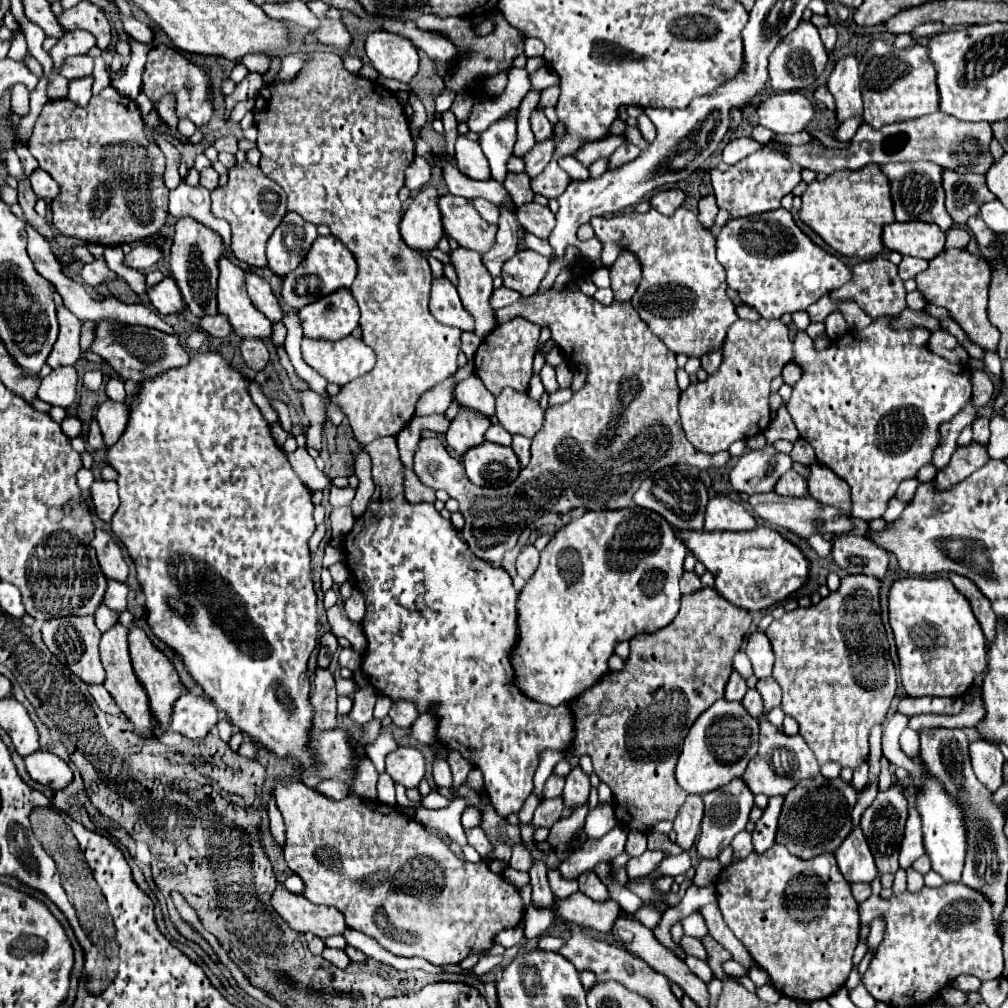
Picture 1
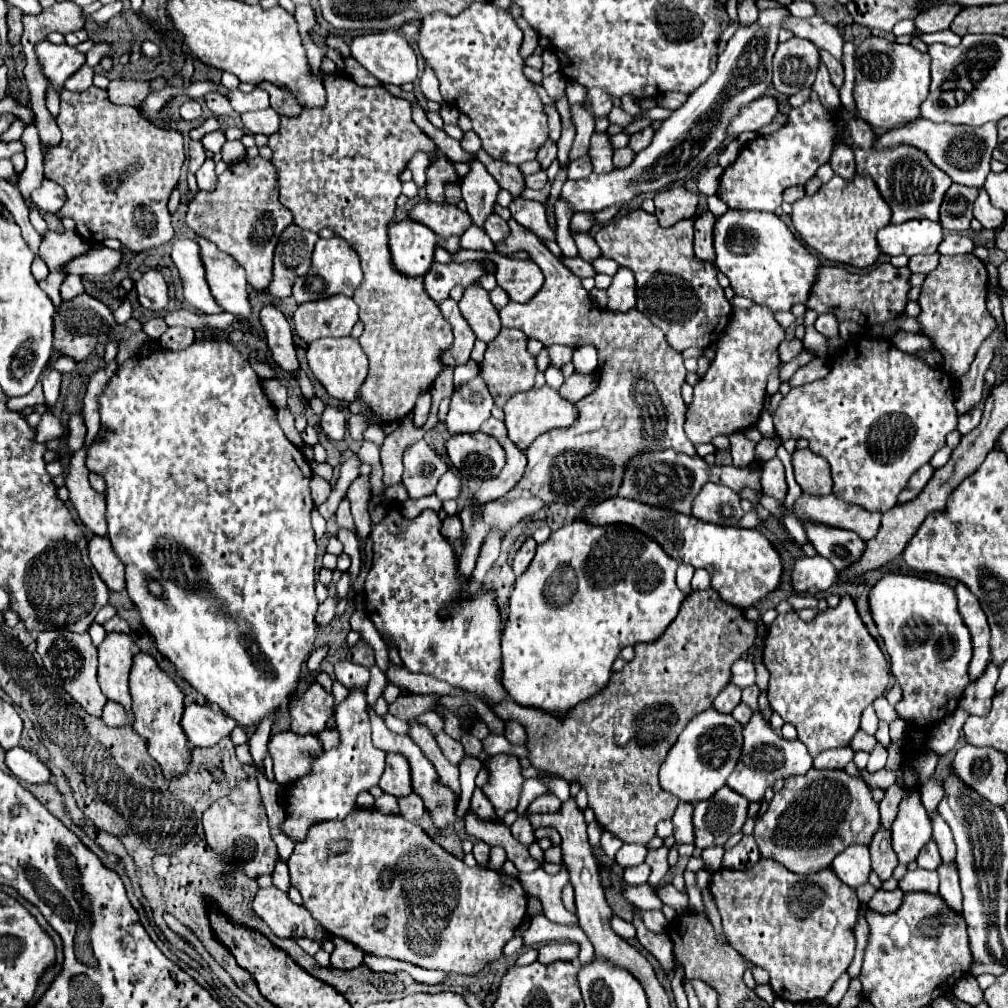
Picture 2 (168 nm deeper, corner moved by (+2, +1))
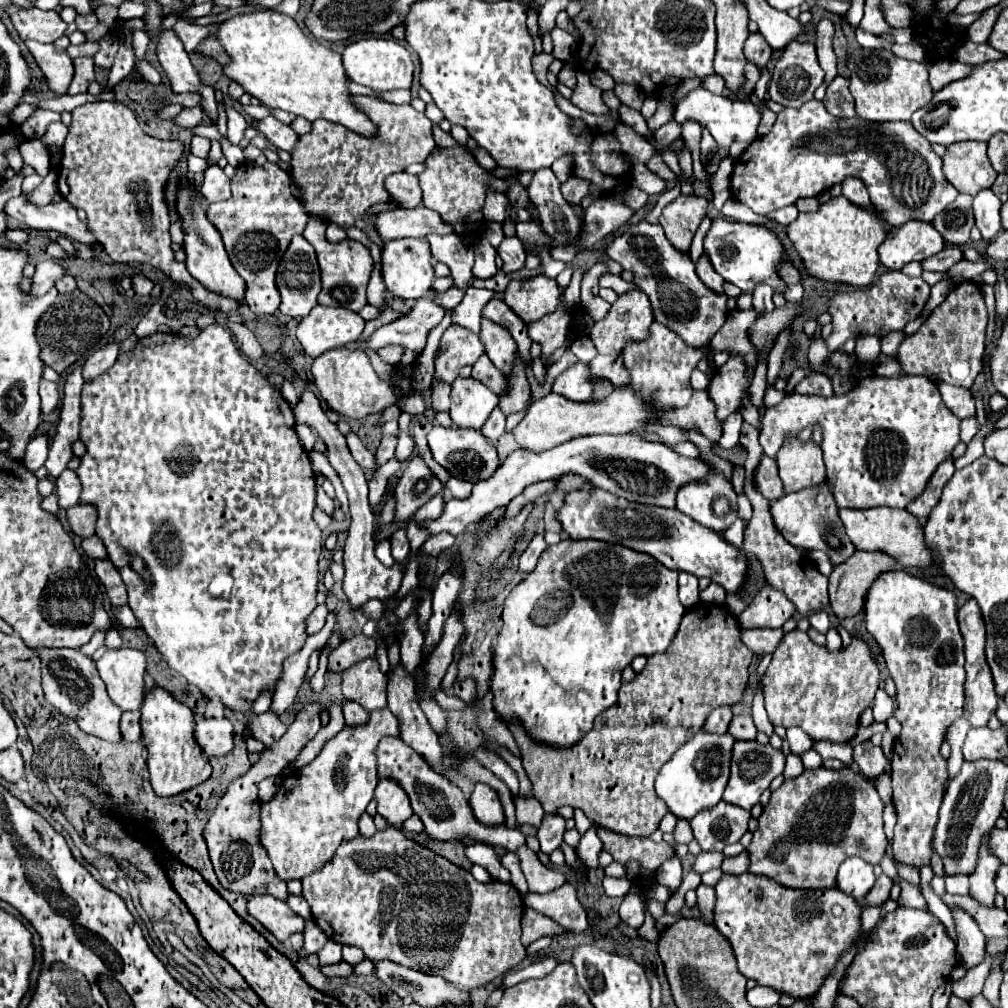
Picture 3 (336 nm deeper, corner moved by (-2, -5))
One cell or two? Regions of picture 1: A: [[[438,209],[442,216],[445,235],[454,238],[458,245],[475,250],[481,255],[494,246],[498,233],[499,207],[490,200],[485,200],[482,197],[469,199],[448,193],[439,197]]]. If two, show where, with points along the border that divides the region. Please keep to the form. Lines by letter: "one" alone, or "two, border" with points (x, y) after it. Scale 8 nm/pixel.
A: two, border (471, 199), (471, 204), (478, 213), (487, 222), (496, 225)

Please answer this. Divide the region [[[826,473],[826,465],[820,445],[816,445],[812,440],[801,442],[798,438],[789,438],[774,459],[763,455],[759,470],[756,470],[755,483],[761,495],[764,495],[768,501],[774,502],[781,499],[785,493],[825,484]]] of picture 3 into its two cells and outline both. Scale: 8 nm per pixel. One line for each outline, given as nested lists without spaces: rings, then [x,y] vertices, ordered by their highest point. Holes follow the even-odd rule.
[[[789,438],[775,458],[785,493],[800,491],[808,487],[819,487],[826,482],[827,471],[822,448],[812,440],[801,442],[798,438]]]
[[[765,454],[763,455],[759,470],[756,470],[755,483],[761,495],[764,495],[768,501],[774,502],[784,496],[784,486],[782,479],[779,478],[776,458],[772,459]]]

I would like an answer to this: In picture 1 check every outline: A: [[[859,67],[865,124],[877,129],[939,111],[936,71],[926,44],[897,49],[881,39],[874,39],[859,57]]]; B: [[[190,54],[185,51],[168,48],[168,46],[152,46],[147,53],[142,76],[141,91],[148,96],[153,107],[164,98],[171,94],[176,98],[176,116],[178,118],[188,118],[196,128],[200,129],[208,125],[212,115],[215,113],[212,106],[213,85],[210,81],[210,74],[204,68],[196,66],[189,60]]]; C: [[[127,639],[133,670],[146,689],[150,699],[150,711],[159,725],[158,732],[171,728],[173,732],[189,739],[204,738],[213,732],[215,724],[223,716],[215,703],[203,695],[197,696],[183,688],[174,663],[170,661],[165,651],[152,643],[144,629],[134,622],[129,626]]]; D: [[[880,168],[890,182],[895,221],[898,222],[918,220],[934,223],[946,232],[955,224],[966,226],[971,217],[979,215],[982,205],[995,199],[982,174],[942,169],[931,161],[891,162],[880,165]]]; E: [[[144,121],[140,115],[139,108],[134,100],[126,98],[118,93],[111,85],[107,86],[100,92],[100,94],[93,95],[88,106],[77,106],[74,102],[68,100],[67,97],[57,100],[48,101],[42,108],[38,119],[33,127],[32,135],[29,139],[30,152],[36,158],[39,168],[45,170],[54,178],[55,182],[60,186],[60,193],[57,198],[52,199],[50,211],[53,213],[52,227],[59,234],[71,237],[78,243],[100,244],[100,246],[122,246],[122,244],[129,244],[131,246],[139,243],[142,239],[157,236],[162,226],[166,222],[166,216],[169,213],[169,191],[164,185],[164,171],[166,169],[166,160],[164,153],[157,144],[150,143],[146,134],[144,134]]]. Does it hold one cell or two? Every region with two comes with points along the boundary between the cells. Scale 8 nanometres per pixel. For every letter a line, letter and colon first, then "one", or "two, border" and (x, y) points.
A: one
B: one
C: two, border (184, 688), (172, 704), (169, 727)
D: two, border (943, 169), (941, 185), (944, 192), (945, 209), (956, 223)
E: one

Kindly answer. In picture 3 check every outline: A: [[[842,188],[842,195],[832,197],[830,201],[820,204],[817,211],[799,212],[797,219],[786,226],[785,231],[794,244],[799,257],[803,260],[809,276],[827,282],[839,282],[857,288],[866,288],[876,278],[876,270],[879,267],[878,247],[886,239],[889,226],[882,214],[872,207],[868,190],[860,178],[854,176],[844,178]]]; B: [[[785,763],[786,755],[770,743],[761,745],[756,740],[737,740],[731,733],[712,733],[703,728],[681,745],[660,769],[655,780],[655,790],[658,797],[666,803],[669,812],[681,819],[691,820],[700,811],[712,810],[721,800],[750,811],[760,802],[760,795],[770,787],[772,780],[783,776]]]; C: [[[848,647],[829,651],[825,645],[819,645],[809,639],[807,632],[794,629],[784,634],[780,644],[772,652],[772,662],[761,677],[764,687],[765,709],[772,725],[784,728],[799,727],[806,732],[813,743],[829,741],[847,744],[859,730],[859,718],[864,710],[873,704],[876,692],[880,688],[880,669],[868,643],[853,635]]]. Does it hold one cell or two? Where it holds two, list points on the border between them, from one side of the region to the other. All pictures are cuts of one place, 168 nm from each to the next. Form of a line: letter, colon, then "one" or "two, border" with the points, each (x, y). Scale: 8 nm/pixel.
A: two, border (842, 194), (855, 204), (871, 207)
B: two, border (737, 740), (732, 748), (730, 773), (722, 793), (723, 799)
C: one

